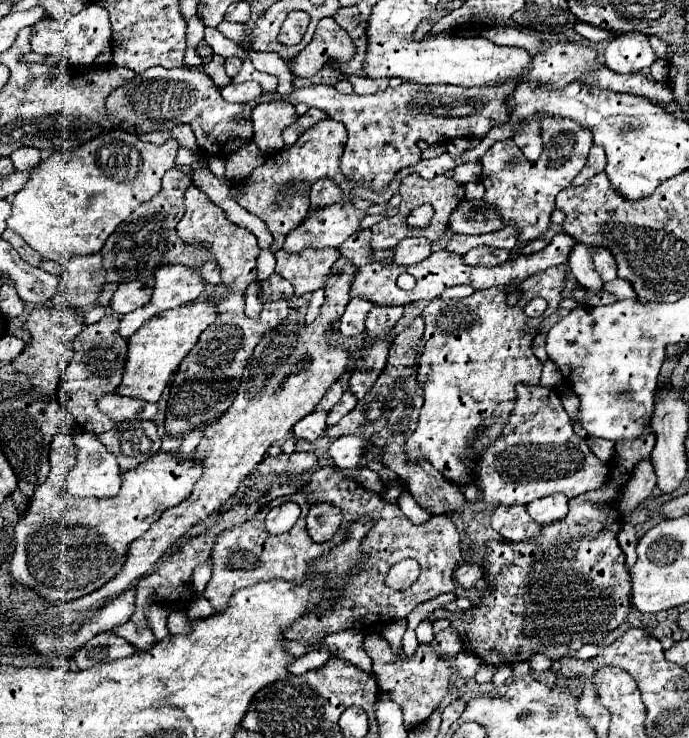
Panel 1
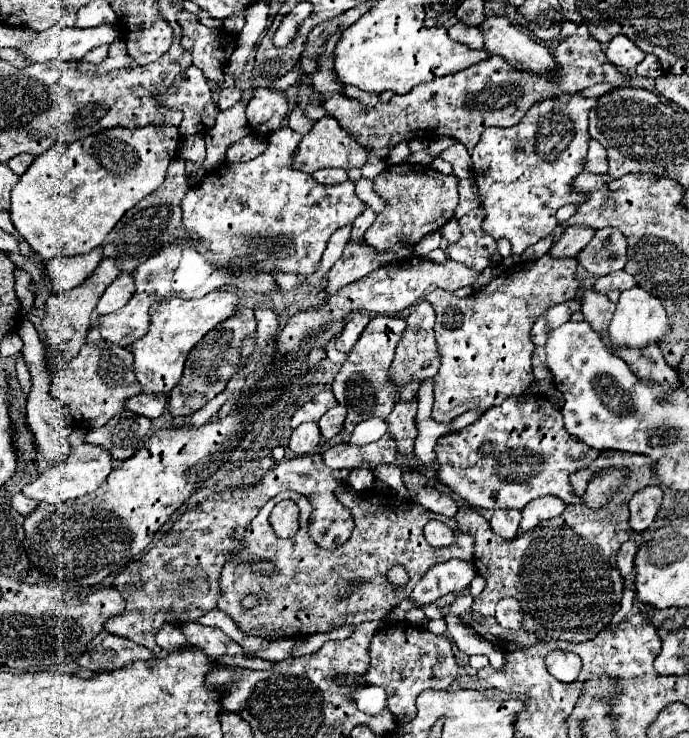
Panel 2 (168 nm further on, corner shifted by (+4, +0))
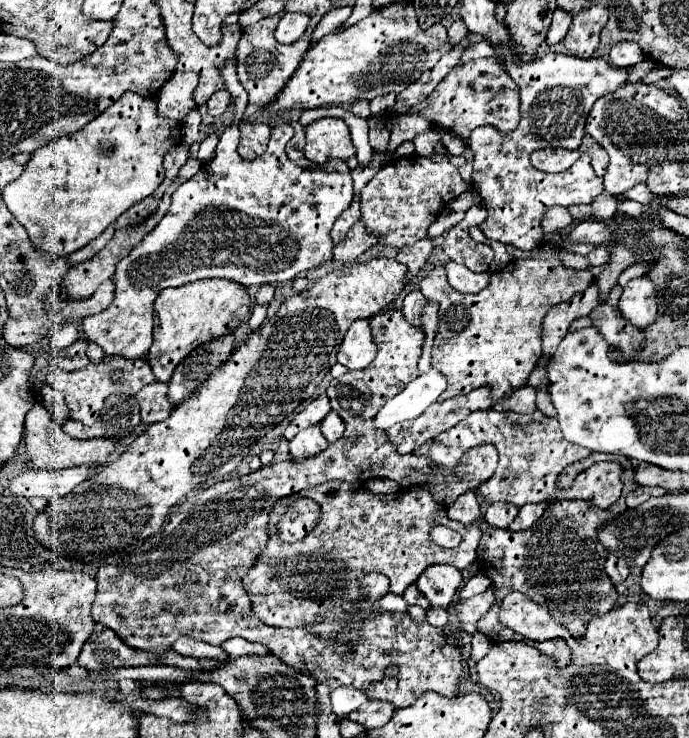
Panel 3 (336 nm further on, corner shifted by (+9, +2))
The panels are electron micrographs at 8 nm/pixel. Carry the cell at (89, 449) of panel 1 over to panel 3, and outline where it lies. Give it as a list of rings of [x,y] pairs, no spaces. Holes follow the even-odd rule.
[[[69,467],[61,471],[25,471],[11,479],[9,489],[19,497],[45,497],[49,501],[71,493],[95,473],[91,467]]]

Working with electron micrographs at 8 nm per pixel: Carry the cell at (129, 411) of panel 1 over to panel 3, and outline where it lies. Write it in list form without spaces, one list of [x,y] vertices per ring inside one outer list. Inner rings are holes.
[[[155,381],[147,387],[143,387],[137,395],[139,405],[141,405],[141,421],[143,423],[157,423],[157,421],[165,421],[171,411],[173,405],[167,399],[167,383]]]

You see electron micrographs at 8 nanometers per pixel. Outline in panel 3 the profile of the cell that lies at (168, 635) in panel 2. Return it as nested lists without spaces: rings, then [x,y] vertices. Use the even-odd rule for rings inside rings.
[[[179,637],[173,647],[175,651],[183,653],[183,655],[191,655],[191,657],[211,657],[211,659],[219,659],[219,661],[225,661],[225,657],[229,657],[229,653],[225,653],[221,647],[213,647],[213,645],[207,645],[203,641],[195,641],[195,639],[189,639],[189,637]]]

